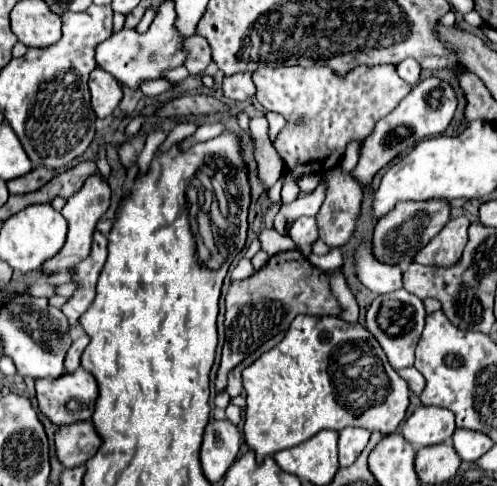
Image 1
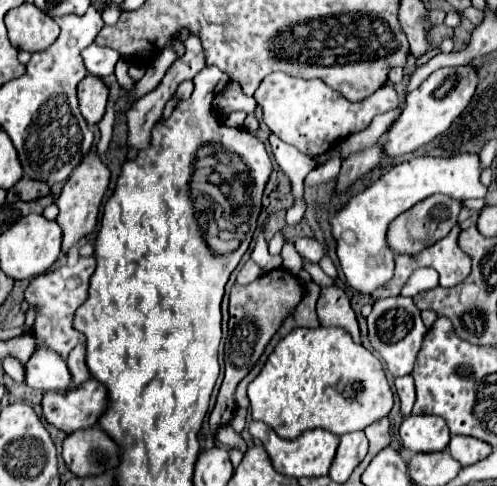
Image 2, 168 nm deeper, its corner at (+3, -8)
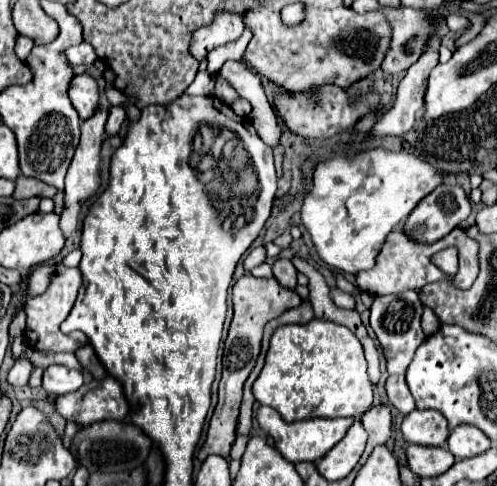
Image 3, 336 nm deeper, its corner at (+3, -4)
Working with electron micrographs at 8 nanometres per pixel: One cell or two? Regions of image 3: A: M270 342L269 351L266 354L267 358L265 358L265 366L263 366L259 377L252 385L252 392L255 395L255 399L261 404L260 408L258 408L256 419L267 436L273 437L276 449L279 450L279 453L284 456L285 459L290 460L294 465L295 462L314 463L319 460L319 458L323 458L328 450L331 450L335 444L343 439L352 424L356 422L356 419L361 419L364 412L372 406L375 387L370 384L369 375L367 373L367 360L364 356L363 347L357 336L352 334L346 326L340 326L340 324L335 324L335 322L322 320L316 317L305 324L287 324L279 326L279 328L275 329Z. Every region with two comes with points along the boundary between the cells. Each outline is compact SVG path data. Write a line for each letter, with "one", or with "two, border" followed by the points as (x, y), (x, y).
A: two, border (261, 405), (270, 405), (287, 421), (308, 417), (351, 416), (356, 418)

